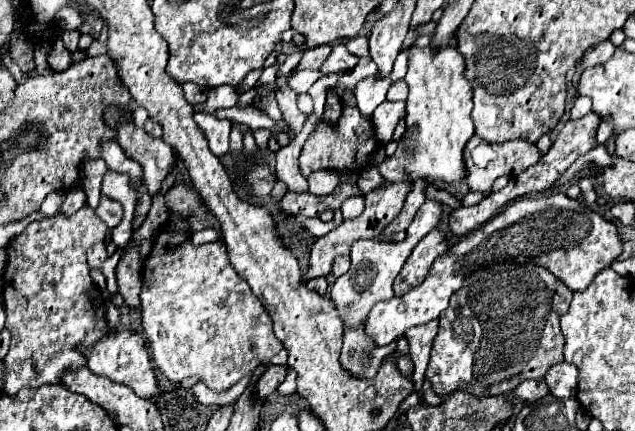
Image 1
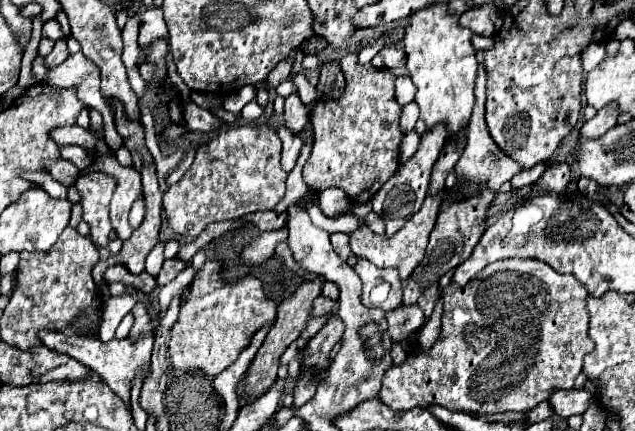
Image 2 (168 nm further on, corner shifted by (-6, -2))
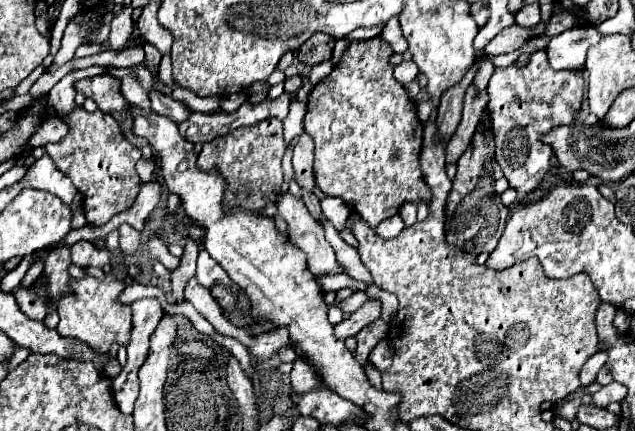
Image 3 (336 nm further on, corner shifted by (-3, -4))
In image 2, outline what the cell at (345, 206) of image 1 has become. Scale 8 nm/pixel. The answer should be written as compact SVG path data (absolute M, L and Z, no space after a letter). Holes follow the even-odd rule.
M369 213L367 217L365 217L365 223L367 223L367 227L371 229L371 231L375 231L377 235L383 235L385 233L385 221L377 215L377 213Z

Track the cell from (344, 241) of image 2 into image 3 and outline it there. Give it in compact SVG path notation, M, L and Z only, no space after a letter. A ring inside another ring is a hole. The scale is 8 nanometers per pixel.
M302 191L302 201L304 205L308 207L308 211L312 213L312 217L322 225L320 217L322 217L322 209L320 209L320 199L314 195L314 193L308 193L308 191Z

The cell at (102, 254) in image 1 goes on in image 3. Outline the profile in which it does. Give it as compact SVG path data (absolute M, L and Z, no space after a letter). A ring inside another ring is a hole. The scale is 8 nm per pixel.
M76 107L66 117L66 123L70 129L68 135L54 145L46 145L48 157L66 177L70 177L72 185L82 191L86 221L90 225L104 225L118 211L128 209L140 191L140 177L134 169L136 161L142 157L140 149L134 147L122 135L120 125L102 111L88 113L82 107Z

